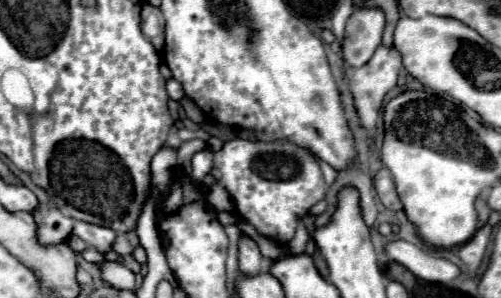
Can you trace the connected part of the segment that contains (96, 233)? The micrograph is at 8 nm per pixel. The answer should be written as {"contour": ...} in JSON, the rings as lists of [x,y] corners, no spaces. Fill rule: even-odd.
{"contour":[[[78,221],[74,225],[74,235],[78,235],[88,247],[96,249],[98,253],[108,253],[112,249],[112,243],[116,239],[116,233],[110,231],[108,227],[98,227],[92,223],[82,223]]]}

